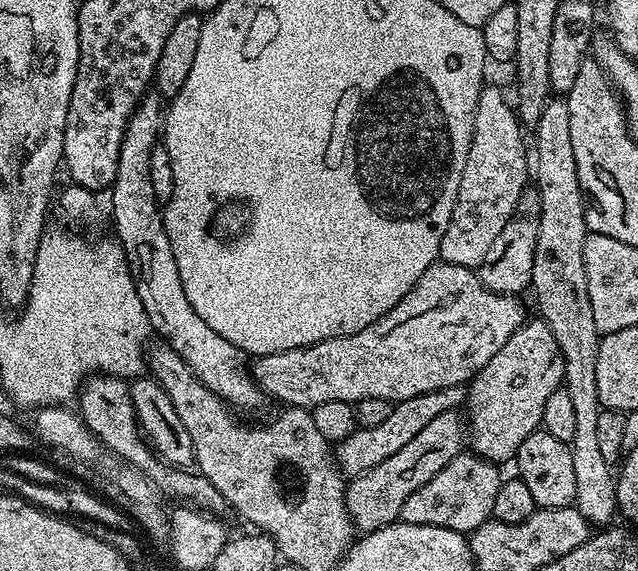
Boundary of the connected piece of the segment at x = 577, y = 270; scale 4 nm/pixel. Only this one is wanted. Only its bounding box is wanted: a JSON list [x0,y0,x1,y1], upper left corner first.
[529,100,619,527]

